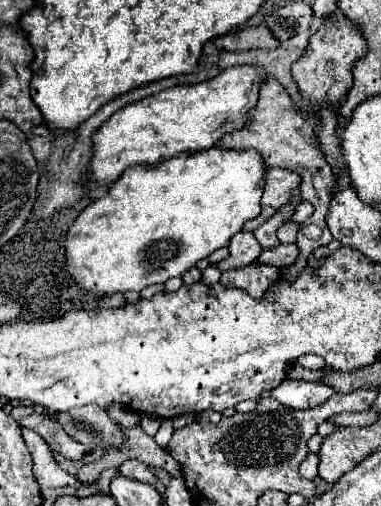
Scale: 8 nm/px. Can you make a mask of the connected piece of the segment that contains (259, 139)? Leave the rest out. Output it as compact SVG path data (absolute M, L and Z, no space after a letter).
M267 79L265 85L261 87L259 103L257 103L255 111L251 113L251 123L247 127L239 129L237 133L225 135L223 141L219 143L219 147L231 147L231 149L257 149L263 155L263 161L267 167L287 167L287 169L291 169L303 177L301 199L315 207L315 213L309 217L309 225L321 227L321 237L319 239L307 239L303 233L307 223L303 223L299 227L297 241L295 241L295 245L299 247L299 257L293 265L282 270L282 274L284 274L282 278L285 281L293 281L299 275L299 271L307 265L307 259L313 253L313 249L327 245L333 239L331 231L327 229L325 215L329 209L329 201L331 201L329 195L331 195L331 187L335 185L335 179L333 179L333 171L331 171L329 163L325 161L323 153L317 149L315 125L317 125L317 117L313 111L299 111L293 105L287 89L279 81Z

